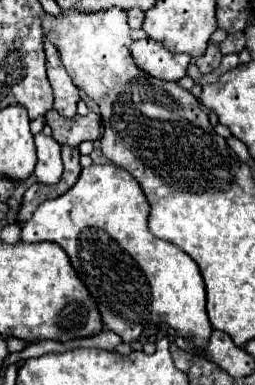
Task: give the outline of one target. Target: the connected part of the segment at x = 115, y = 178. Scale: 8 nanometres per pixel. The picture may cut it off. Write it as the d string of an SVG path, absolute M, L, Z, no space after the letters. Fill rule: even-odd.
M92 165L82 171L76 185L56 199L44 201L32 215L28 223L22 225L22 241L24 243L40 243L50 241L60 245L80 281L86 285L88 293L98 305L102 315L102 323L118 333L124 343L136 341L148 325L156 325L166 321L172 329L178 331L180 337L192 341L196 347L206 347L212 325L206 315L206 289L196 267L194 259L180 251L176 245L168 241L156 239L148 231L148 213L150 205L138 185L138 181L128 175L128 171L116 165Z

